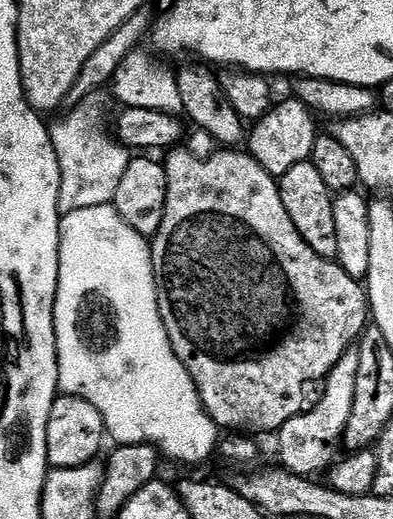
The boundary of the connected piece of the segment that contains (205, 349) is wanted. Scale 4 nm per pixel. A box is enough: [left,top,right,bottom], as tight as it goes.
[150,148,370,435]

